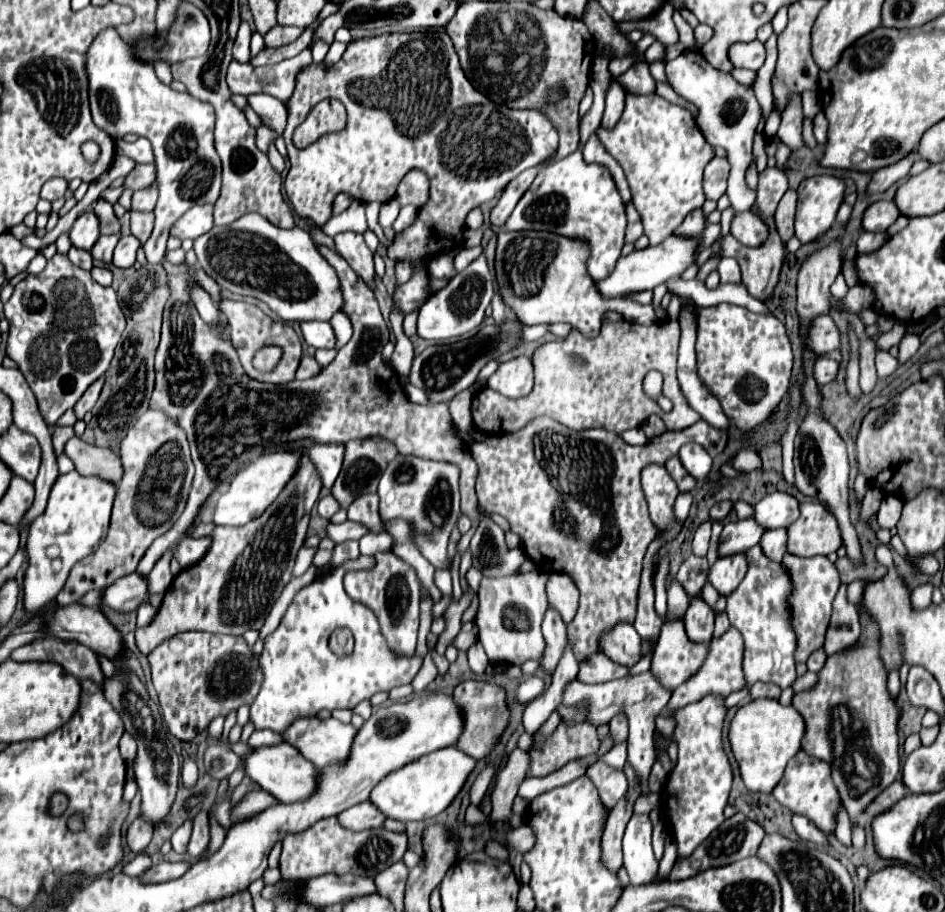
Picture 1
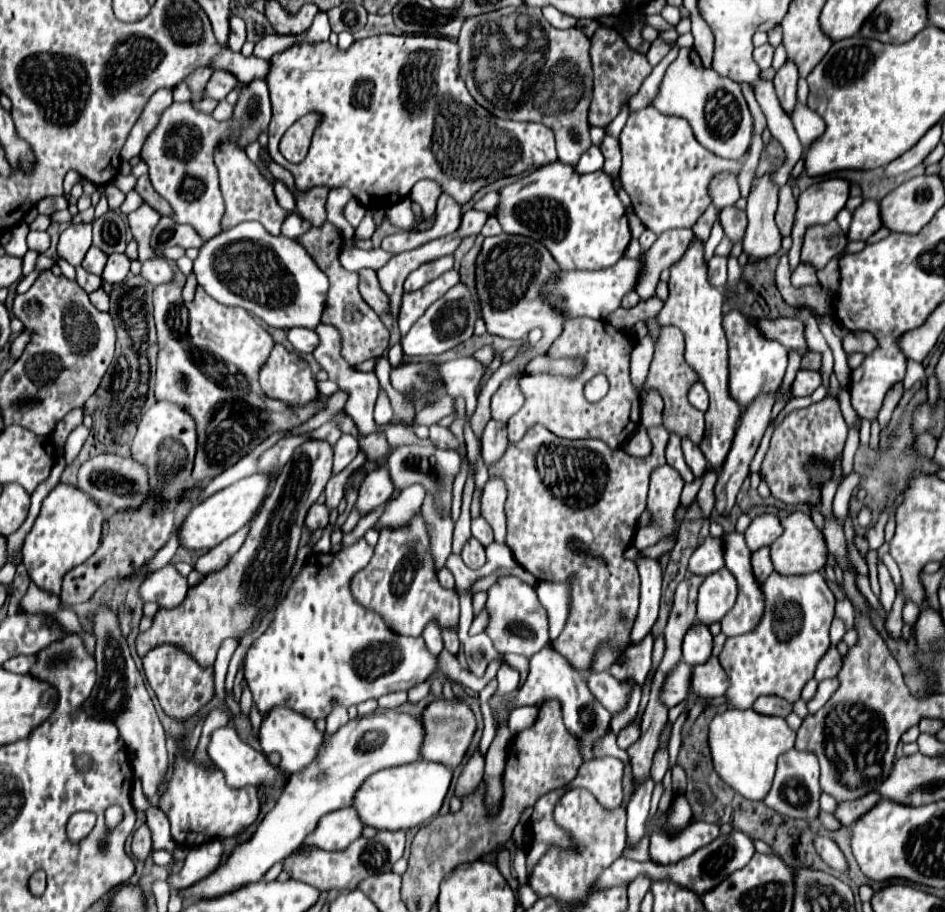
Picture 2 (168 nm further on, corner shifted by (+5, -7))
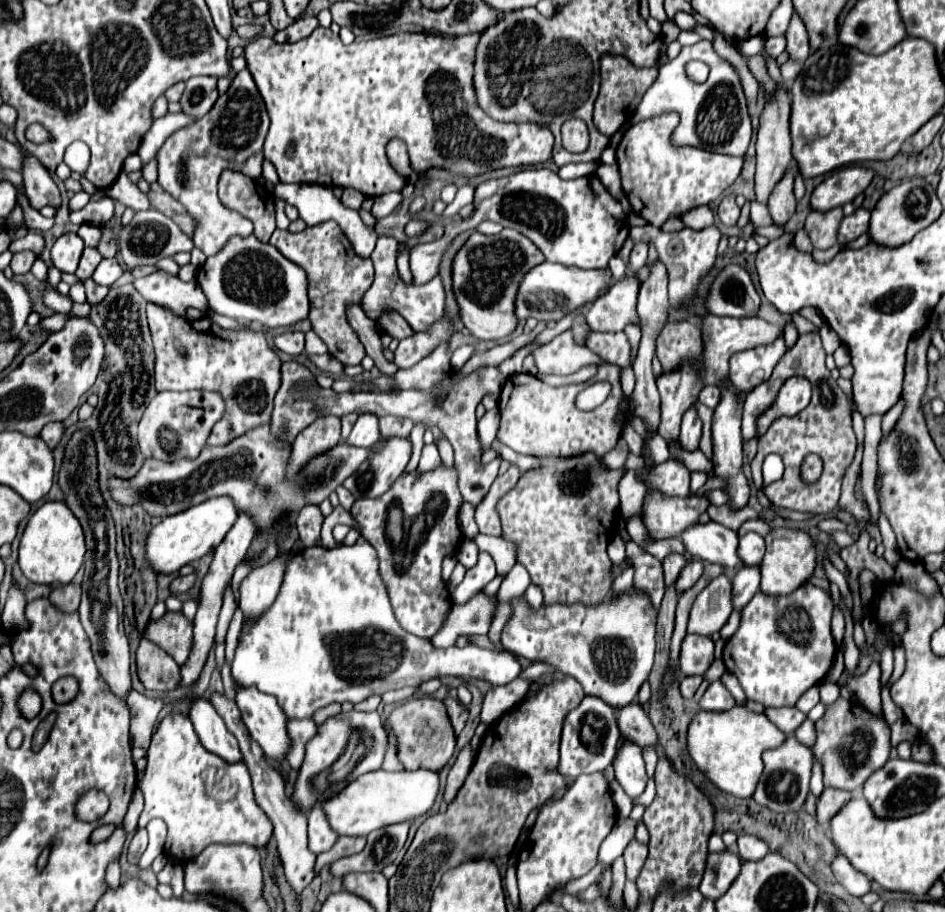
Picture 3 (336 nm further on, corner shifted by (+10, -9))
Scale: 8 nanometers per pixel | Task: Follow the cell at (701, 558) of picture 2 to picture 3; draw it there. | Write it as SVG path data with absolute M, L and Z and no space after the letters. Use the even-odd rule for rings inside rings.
M701 561L689 563L689 565L681 571L681 575L677 577L677 581L675 581L675 591L677 591L677 593L683 593L683 591L691 589L691 587L697 583L697 579L701 577L701 573L703 573Z

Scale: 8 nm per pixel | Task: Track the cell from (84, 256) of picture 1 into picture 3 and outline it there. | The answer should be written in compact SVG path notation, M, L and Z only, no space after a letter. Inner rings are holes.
M87 279L85 281L85 291L87 291L87 301L91 305L97 305L97 303L101 303L105 299L105 295L109 293L109 287L101 287L93 279Z

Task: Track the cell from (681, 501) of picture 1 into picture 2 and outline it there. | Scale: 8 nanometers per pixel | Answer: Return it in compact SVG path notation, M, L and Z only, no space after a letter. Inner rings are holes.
M694 479L692 483L684 485L684 491L682 491L682 499L680 499L680 503L682 503L682 505L690 505L690 503L696 499L698 489L700 489L700 479Z

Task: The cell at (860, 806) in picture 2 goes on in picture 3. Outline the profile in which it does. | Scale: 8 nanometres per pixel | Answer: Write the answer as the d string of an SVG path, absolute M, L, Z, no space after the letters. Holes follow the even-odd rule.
M825 787L821 793L821 799L817 799L817 819L819 823L827 825L831 821L831 817L851 799L849 791L841 791L841 789L833 789L833 787Z

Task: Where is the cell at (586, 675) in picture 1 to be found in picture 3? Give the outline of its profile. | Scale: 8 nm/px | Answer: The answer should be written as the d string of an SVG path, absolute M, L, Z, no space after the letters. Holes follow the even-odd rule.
M631 703L629 707L623 707L623 711L617 717L617 723L619 723L621 733L625 737L633 739L643 749L647 749L647 747L657 749L657 743L659 743L657 733L653 729L653 723L651 723L647 711L641 705Z

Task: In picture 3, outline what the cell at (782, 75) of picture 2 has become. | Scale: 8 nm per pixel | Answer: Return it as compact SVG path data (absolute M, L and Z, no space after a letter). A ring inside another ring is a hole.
M797 11L793 13L789 29L787 29L787 51L791 53L791 59L797 59L799 63L803 63L809 57L809 53L811 53L809 35L807 35L805 23L797 15Z

